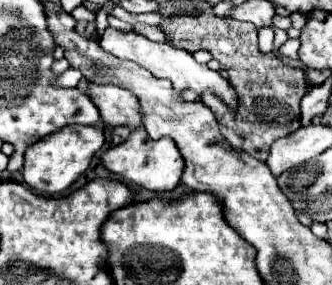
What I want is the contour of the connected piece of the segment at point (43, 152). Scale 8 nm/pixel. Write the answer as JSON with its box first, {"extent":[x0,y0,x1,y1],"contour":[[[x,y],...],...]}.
{"extent":[23,125,105,193],"contour":[[[69,125],[65,129],[59,129],[53,133],[53,137],[43,137],[41,141],[35,141],[25,151],[23,161],[23,179],[25,183],[41,193],[61,193],[65,191],[77,177],[89,167],[93,155],[101,149],[105,143],[105,135],[97,127],[81,127],[81,125]]]}

